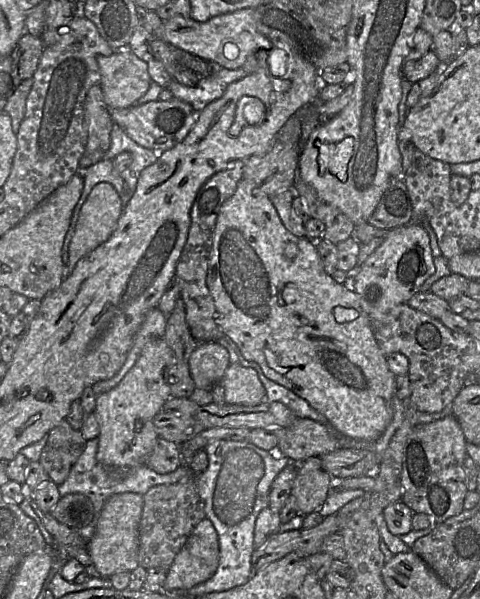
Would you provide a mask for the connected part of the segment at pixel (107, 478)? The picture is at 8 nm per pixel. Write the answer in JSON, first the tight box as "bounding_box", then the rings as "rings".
{"bounding_box":[58,439,193,541],"rings":[[[98,439],[88,440],[83,453],[71,468],[68,478],[58,486],[61,497],[68,494],[80,493],[87,496],[94,506],[93,520],[89,525],[78,531],[85,541],[89,541],[94,536],[102,507],[111,496],[127,492],[143,496],[154,486],[178,483],[182,479],[188,479],[190,473],[193,473],[186,464],[182,464],[174,472],[168,474],[159,474],[146,465],[138,465],[127,469],[108,468],[97,461],[97,449]]]}

